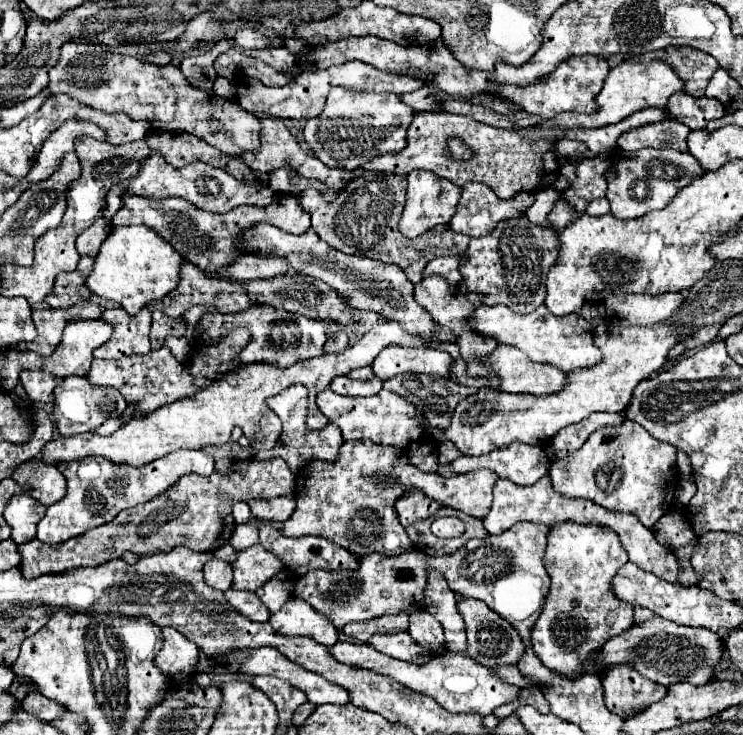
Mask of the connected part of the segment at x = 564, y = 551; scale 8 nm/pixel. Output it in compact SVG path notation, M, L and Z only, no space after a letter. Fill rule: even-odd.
M573 521L555 523L549 527L543 565L551 577L551 589L545 599L545 607L539 615L539 621L535 623L531 633L533 649L547 669L557 671L559 675L565 675L569 679L579 677L583 673L581 665L589 657L593 657L611 637L617 637L633 625L633 605L621 601L611 587L611 579L627 561L627 551L621 547L621 541L615 531L609 531L609 527L603 527L599 523Z

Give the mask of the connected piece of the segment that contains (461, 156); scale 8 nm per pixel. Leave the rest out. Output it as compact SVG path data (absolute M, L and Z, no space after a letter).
M449 137L447 143L449 143L449 145L447 145L447 155L449 155L451 159L455 159L455 161L467 161L467 159L473 157L473 151L463 143L463 139L459 139L459 137Z

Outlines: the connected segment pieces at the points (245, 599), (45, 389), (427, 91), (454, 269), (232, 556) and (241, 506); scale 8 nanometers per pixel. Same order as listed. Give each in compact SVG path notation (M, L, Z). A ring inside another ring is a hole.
M229 589L225 591L225 599L231 603L233 609L237 609L239 613L243 613L249 619L255 621L269 621L271 613L269 609L261 603L261 599L251 593L251 591L237 591L237 589Z
M23 371L19 381L23 383L29 399L37 403L53 403L55 401L53 389L61 383L59 377L45 371Z
M427 85L409 95L401 95L401 101L415 111L441 111L441 99Z
M461 255L445 256L441 259L433 259L423 275L443 275L449 283L455 283L455 285L461 285L463 277L459 271L460 261L463 259Z
M227 543L227 545L223 545L223 547L219 547L215 553L213 553L217 559L221 559L221 561L225 561L225 563L233 563L235 559L237 559L237 551Z
M237 502L232 507L232 515L235 517L235 523L247 523L251 519L252 514L250 508L247 507L245 502Z

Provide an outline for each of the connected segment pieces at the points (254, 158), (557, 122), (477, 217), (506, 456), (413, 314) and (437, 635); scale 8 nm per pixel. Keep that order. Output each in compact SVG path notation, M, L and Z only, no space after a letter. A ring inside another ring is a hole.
M271 117L271 119L263 119L261 125L263 125L263 129L261 129L261 149L259 149L259 153L249 153L249 155L243 155L243 157L241 157L251 169L263 171L263 173L271 173L271 171L275 171L275 169L279 169L279 167L283 167L283 165L289 165L291 171L299 173L299 175L305 177L305 179L321 181L321 183L325 183L325 185L327 185L331 191L335 191L335 193L343 191L345 185L355 177L353 171L347 171L347 169L331 169L331 167L323 165L315 155L303 151L303 149L299 147L297 139L289 133L289 129L283 125L281 119L273 119L273 117Z
M623 61L617 67L613 67L605 79L605 85L601 93L597 95L597 105L601 107L597 113L581 115L581 113L561 113L553 121L545 121L539 127L603 127L611 123L619 123L621 119L629 117L635 111L647 109L647 107L659 107L665 109L667 99L677 93L685 91L685 83L679 79L679 75L665 63L665 61L649 61L649 63L637 63L637 61Z
M467 183L463 187L461 201L457 205L457 213L455 213L455 217L451 219L449 225L455 233L463 233L463 235L469 235L469 237L483 237L483 235L491 233L497 227L499 221L525 215L529 205L533 205L533 199L535 199L533 193L521 191L521 193L513 195L511 199L503 201L503 199L497 199L497 195L493 195L493 191L489 191L489 187L485 187L483 183Z
M513 443L507 451L491 451L481 457L459 457L453 461L453 469L457 473L467 473L475 469L489 469L503 479L509 479L517 485L533 485L543 475L549 473L551 461L547 459L543 447Z
M257 223L243 231L241 239L235 243L241 247L245 253L257 255L257 257L285 257L289 265L301 273L301 275L311 275L323 283L327 283L333 291L339 293L339 297L353 309L365 309L365 311L375 311L381 315L381 319L387 321L397 321L405 325L405 331L411 335L417 335L425 341L437 331L433 317L419 307L419 303L413 297L413 283L405 277L401 267L397 265L385 265L381 261L369 259L369 257L357 257L357 255L345 255L333 247L329 247L319 235L309 229L301 235L285 233L273 225L267 223Z
M413 611L409 615L409 629L407 631L427 651L431 651L431 653L443 653L445 651L443 627L431 613Z

